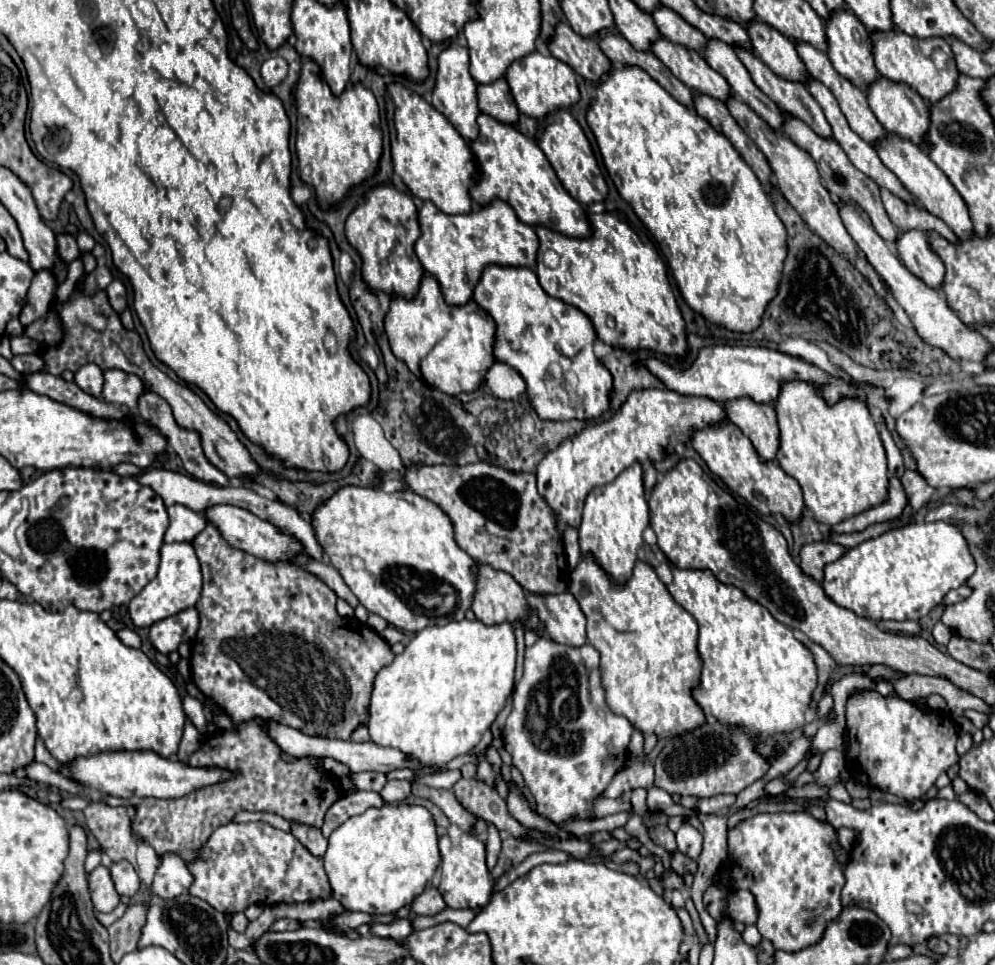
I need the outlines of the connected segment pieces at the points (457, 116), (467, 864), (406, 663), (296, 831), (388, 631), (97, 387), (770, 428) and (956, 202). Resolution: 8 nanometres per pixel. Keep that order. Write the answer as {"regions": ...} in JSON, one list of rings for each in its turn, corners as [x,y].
{"regions":[[[[451,43],[441,55],[439,55],[439,71],[437,71],[437,83],[433,89],[433,107],[449,119],[449,123],[467,139],[475,141],[479,135],[477,127],[477,115],[481,113],[477,107],[477,83],[473,81],[469,73],[469,53],[459,43]]],[[[463,833],[457,841],[453,841],[449,835],[443,835],[439,837],[439,849],[443,855],[439,891],[443,893],[447,907],[451,909],[485,907],[491,901],[491,887],[493,887],[493,879],[485,865],[485,843],[471,833]]],[[[461,619],[421,629],[407,643],[405,651],[375,677],[367,723],[371,741],[401,749],[423,765],[445,765],[455,757],[467,755],[505,707],[515,685],[515,663],[517,643],[511,623],[485,625],[479,619]]],[[[291,825],[293,827],[293,835],[305,845],[305,849],[309,853],[313,853],[315,857],[323,857],[325,849],[327,849],[327,839],[321,835],[319,829],[309,827],[309,825]]],[[[390,625],[387,626],[387,628],[381,633],[381,636],[390,645],[394,645],[396,643],[402,642],[405,638],[404,632]]],[[[83,365],[75,373],[75,383],[89,395],[99,397],[103,389],[103,371],[97,365]]],[[[735,399],[723,403],[727,409],[729,419],[749,437],[761,461],[775,461],[777,459],[777,445],[779,445],[779,429],[777,429],[777,415],[771,405],[757,405],[751,399]]],[[[887,135],[887,139],[883,139],[879,143],[877,153],[879,153],[883,165],[897,175],[897,179],[921,203],[921,207],[925,207],[935,217],[941,217],[941,221],[945,221],[959,239],[965,237],[965,233],[973,233],[973,223],[971,223],[969,209],[967,209],[963,197],[957,193],[957,189],[947,179],[947,175],[919,147],[915,147],[907,139],[899,139],[895,135]]]]}

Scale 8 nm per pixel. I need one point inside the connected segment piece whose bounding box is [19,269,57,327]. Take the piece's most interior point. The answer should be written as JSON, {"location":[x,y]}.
{"location":[41,293]}

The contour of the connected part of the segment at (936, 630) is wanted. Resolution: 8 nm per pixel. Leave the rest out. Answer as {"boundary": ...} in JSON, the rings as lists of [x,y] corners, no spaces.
{"boundary":[[[939,621],[939,623],[933,627],[933,639],[935,639],[939,645],[947,645],[947,643],[949,643],[949,637],[951,637],[951,631]]]}

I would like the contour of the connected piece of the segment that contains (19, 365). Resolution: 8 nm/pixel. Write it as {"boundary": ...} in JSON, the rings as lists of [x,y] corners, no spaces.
{"boundary":[[[13,355],[11,357],[11,365],[19,371],[19,373],[35,373],[35,371],[43,371],[43,361],[37,355]]]}

